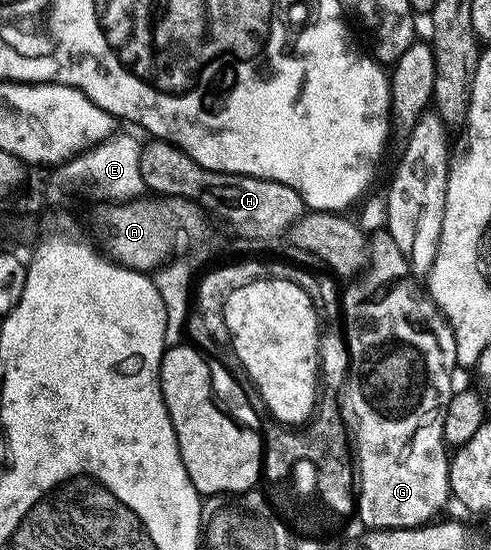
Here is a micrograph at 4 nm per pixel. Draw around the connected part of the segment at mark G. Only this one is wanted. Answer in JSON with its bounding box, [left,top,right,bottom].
[342,284,458,530]

